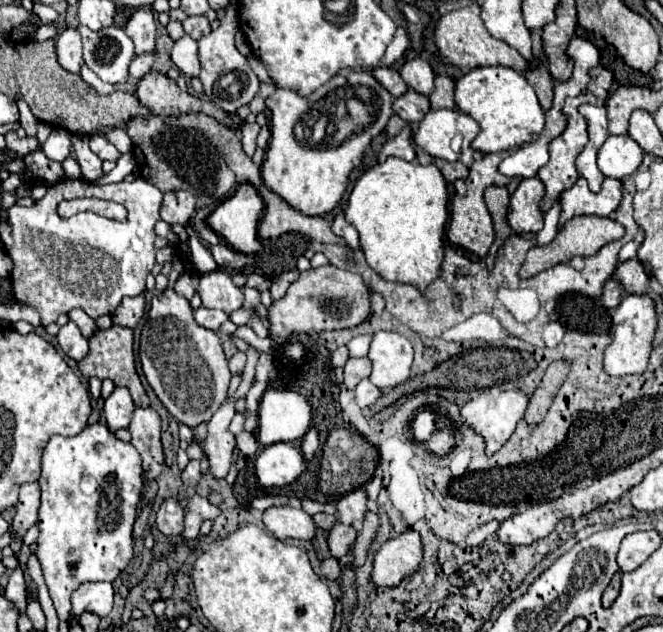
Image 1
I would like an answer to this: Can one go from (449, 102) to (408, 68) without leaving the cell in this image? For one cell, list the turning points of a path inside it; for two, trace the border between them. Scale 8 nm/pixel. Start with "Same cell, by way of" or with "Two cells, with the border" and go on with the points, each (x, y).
Two cells, with the border (428, 97), (434, 90), (434, 81), (436, 75)

